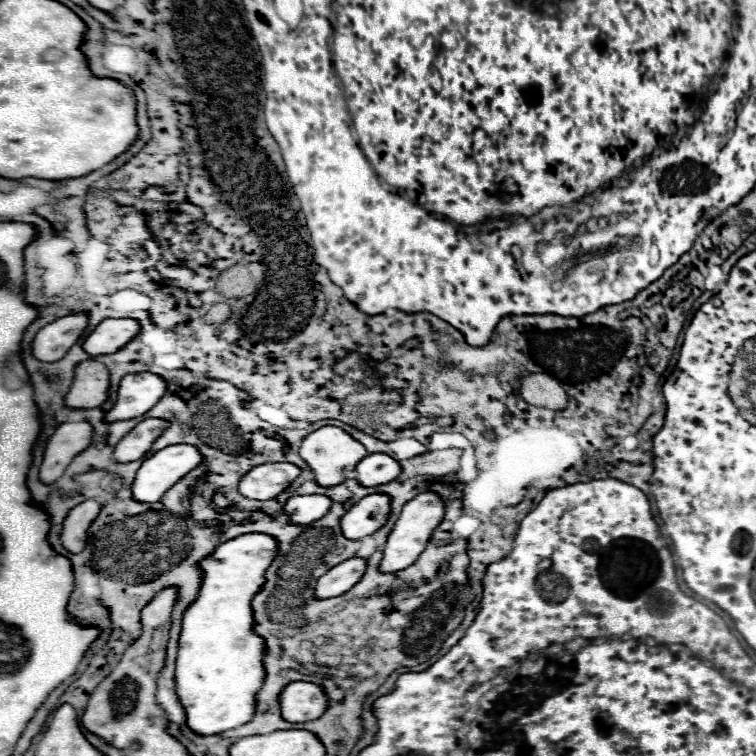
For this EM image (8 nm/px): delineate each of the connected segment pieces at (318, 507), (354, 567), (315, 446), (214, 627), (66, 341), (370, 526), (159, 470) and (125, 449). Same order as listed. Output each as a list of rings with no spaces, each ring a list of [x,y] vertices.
[[[320,494],[314,496],[292,496],[284,504],[284,512],[288,514],[290,524],[296,526],[308,526],[316,520],[320,520],[330,510],[332,500]]]
[[[350,558],[334,568],[330,568],[324,576],[318,578],[314,596],[316,598],[334,598],[344,592],[348,592],[364,574],[366,570],[366,560],[362,558]]]
[[[322,426],[304,438],[304,442],[300,446],[300,456],[314,472],[314,476],[316,476],[314,482],[324,488],[330,488],[330,486],[336,486],[346,480],[346,472],[352,472],[356,468],[356,464],[366,456],[366,448],[358,440],[354,440],[350,434],[346,434],[342,428]]]
[[[244,534],[244,536],[232,538],[232,540],[228,540],[228,542],[220,544],[220,546],[216,546],[210,556],[202,558],[202,560],[198,562],[198,568],[200,568],[200,572],[202,572],[202,586],[200,586],[200,592],[198,592],[196,600],[194,600],[194,602],[184,610],[184,614],[182,614],[182,632],[180,632],[178,656],[176,656],[176,692],[178,692],[180,704],[184,706],[184,712],[186,712],[186,726],[188,726],[194,734],[198,734],[198,736],[214,736],[214,734],[220,734],[220,732],[238,728],[238,726],[250,722],[250,718],[252,718],[252,714],[254,714],[256,694],[258,694],[258,690],[262,688],[262,682],[264,682],[264,666],[262,666],[264,640],[254,634],[254,620],[252,620],[250,600],[254,598],[256,592],[260,592],[260,588],[262,588],[262,584],[264,584],[264,572],[266,572],[266,568],[270,566],[270,562],[276,558],[276,554],[278,554],[278,542],[276,542],[272,536],[266,536],[266,534]]]
[[[84,312],[70,314],[54,320],[52,324],[46,324],[32,340],[32,356],[36,356],[36,360],[40,362],[56,362],[64,358],[64,354],[84,332],[86,324],[88,318]]]
[[[370,494],[356,502],[342,518],[340,530],[348,540],[362,540],[374,534],[378,528],[386,524],[390,508],[390,498],[382,494]]]
[[[176,444],[154,452],[136,472],[132,482],[132,498],[136,502],[158,502],[170,486],[174,486],[200,462],[200,452],[190,444]]]
[[[140,420],[122,440],[120,444],[116,444],[112,458],[116,462],[132,462],[132,460],[140,460],[150,446],[154,444],[154,440],[160,436],[160,432],[168,428],[166,420]]]

